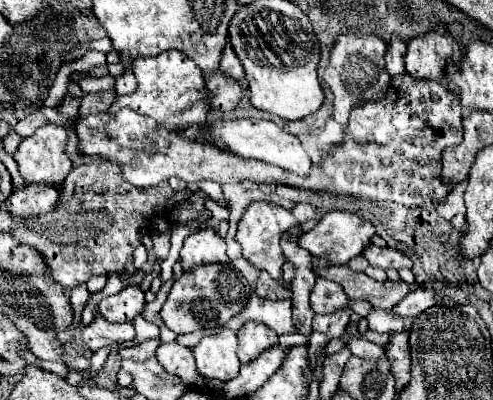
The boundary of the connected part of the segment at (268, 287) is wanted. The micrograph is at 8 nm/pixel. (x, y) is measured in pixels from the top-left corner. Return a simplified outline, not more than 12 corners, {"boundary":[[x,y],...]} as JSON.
{"boundary":[[260,270],[256,296],[268,300],[290,298],[280,282]]}

